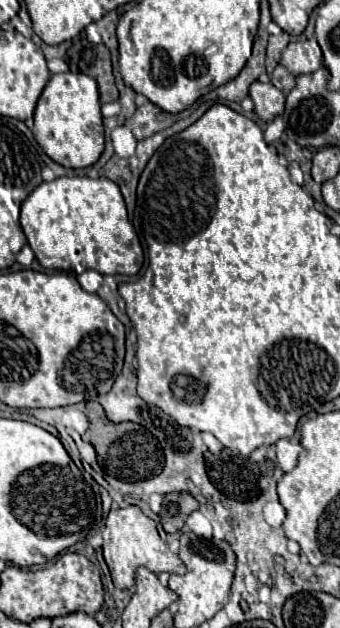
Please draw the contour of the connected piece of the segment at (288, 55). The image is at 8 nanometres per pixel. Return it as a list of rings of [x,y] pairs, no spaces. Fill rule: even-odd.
[[[291,41],[283,53],[281,53],[281,65],[293,73],[293,75],[303,75],[303,73],[311,73],[311,65],[307,59],[307,53],[303,51],[299,41]]]

